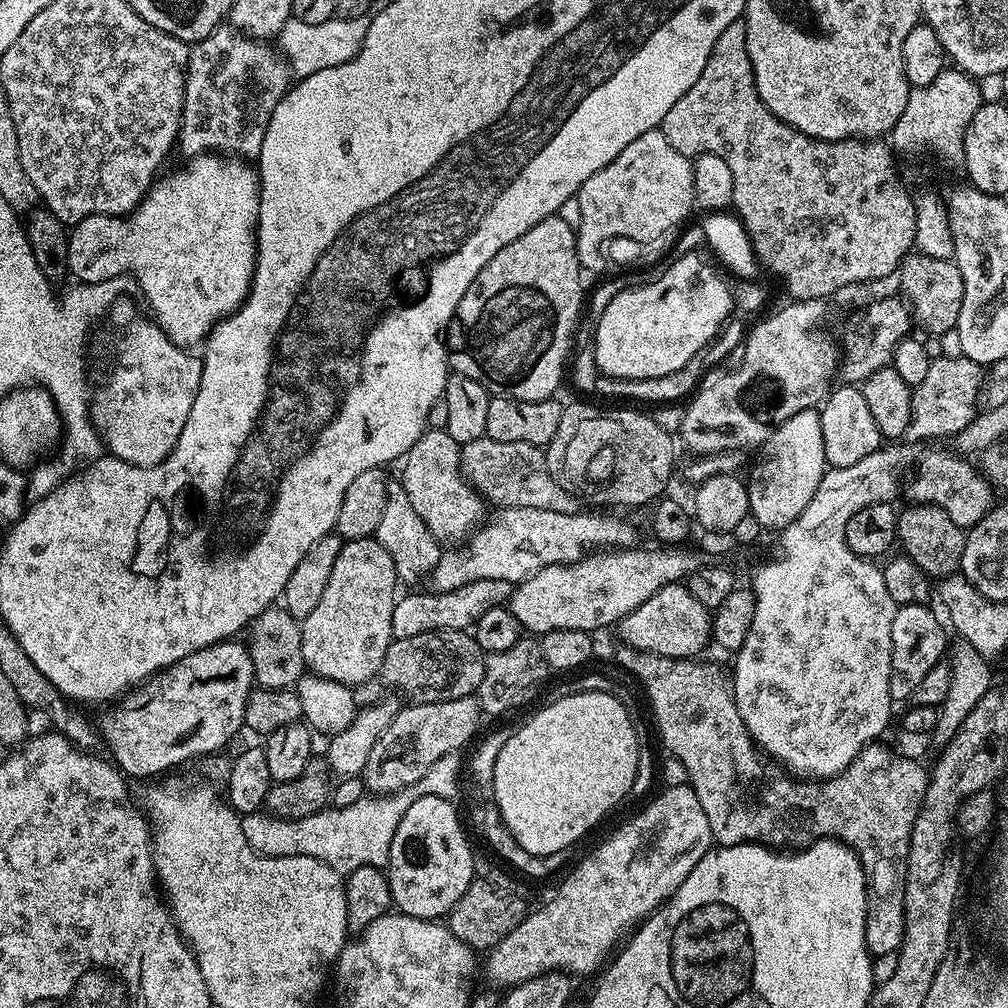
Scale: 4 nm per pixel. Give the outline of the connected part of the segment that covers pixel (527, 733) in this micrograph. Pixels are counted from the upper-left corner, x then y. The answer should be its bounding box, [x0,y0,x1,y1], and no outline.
[490,691,640,857]

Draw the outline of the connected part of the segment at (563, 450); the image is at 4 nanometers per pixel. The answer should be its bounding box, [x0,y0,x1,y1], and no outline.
[544,404,676,508]

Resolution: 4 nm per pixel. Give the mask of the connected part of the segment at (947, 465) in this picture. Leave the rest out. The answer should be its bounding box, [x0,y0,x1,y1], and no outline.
[906,450,995,530]

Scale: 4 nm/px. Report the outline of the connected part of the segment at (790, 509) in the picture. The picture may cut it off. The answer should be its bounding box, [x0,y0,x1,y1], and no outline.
[747,408,828,532]

